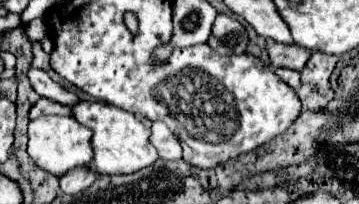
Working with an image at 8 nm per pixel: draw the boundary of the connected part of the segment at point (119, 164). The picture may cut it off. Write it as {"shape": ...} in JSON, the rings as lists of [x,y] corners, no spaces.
{"shape":[[[78,100],[76,104],[70,106],[72,110],[72,116],[88,126],[94,136],[92,136],[92,150],[94,150],[94,158],[92,158],[92,168],[100,174],[132,174],[136,170],[142,170],[144,166],[150,166],[152,162],[158,160],[158,154],[156,154],[156,148],[150,144],[150,128],[146,128],[132,112],[126,112],[126,110],[118,110],[116,106],[112,104],[106,104],[106,102],[100,102],[100,100]]]}

